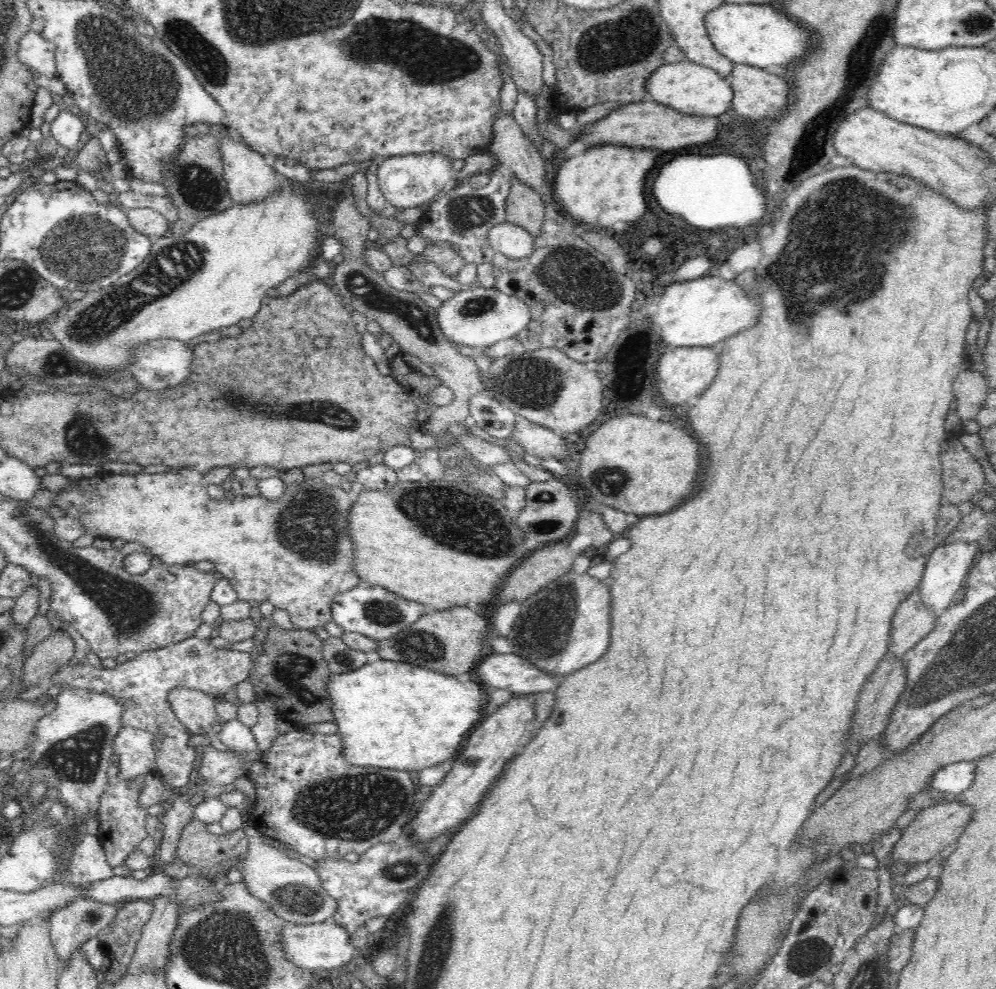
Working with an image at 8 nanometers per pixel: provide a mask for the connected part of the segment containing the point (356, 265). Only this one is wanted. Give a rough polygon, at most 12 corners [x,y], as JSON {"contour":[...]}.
{"contour":[[350,192],[332,211],[344,260],[331,285],[454,392],[423,429],[466,420],[480,368],[443,335],[437,309],[364,261],[369,217]]}

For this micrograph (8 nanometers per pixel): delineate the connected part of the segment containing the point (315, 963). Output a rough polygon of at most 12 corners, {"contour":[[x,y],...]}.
{"contour":[[288,926],[288,962],[332,970],[361,953],[342,927]]}

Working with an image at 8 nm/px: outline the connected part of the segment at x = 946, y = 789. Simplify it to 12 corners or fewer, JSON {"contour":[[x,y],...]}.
{"contour":[[975,761],[939,768],[930,788],[960,794],[974,780]]}

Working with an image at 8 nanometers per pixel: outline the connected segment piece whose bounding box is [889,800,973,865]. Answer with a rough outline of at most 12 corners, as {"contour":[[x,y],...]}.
{"contour":[[952,800],[921,810],[889,860],[924,864],[949,851],[972,818]]}

